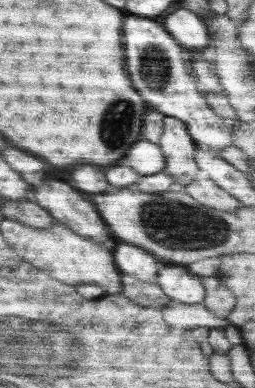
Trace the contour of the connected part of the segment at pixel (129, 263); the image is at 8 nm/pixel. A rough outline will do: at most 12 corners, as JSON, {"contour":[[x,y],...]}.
{"contour":[[120,243],[113,257],[120,273],[154,281],[160,261],[142,247]]}

